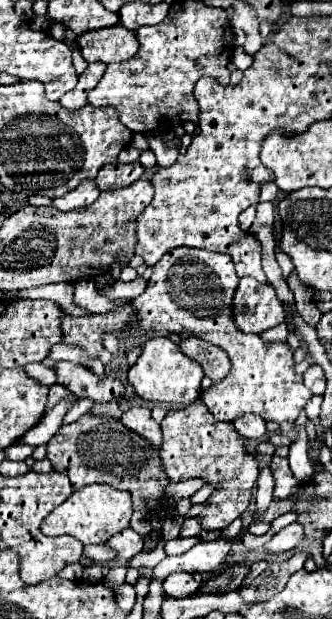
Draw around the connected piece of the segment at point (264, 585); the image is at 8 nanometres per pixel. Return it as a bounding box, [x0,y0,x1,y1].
[237,553,309,603]

